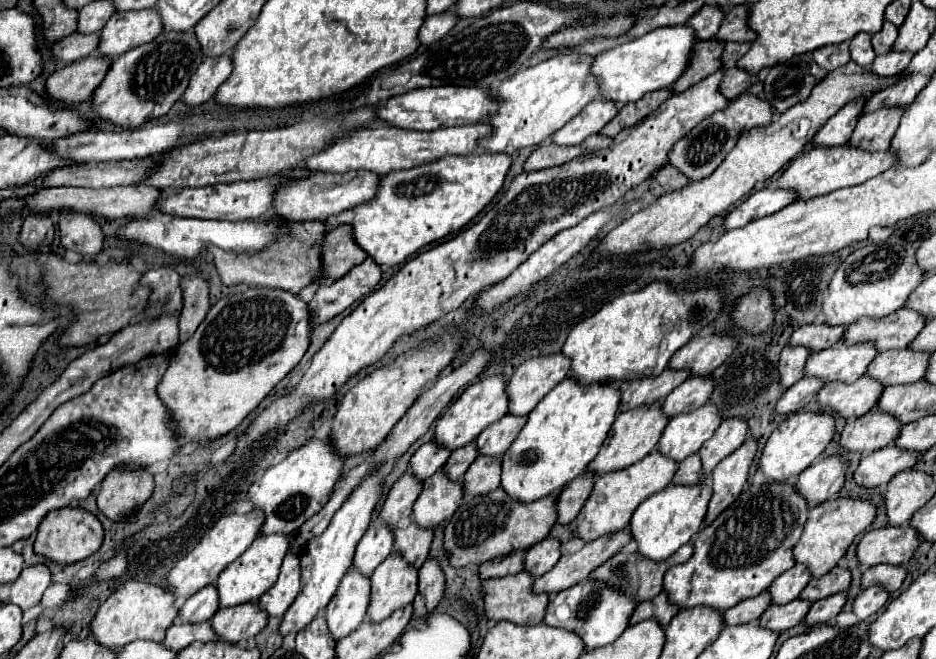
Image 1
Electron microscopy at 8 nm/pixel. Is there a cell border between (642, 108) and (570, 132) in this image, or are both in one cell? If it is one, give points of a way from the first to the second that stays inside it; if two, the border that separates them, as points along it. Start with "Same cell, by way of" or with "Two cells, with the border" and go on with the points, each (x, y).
Two cells, with the border (600, 133), (600, 130), (602, 130), (602, 128), (606, 126), (608, 122), (610, 122), (610, 120), (613, 120), (616, 117), (619, 107)

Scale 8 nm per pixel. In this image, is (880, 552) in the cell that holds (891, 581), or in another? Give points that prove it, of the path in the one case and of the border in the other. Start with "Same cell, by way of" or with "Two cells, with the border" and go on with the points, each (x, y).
Two cells, with the border (864, 570), (878, 564), (887, 564), (892, 566), (905, 565)

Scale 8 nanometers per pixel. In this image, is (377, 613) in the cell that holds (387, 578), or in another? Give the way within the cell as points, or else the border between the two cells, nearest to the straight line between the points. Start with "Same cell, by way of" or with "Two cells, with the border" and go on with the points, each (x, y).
Same cell, by way of (382, 595)

